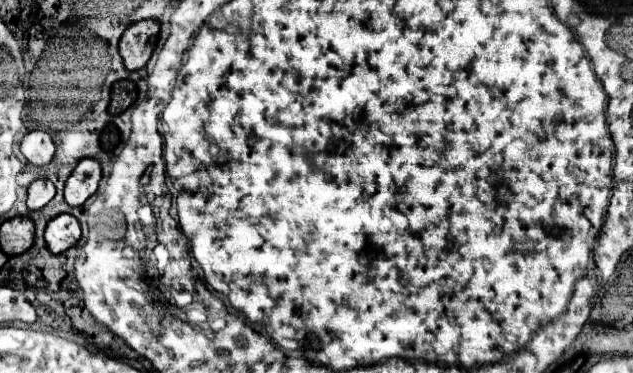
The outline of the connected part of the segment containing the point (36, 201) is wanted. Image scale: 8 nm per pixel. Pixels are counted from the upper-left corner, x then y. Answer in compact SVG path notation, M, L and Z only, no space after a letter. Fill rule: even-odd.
M35 180L27 190L27 208L41 210L55 196L55 186L49 180Z

